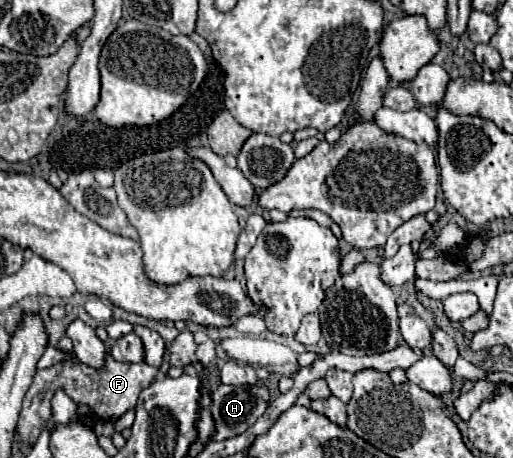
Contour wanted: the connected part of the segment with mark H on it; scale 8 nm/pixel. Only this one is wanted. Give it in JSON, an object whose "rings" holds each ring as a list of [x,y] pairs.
{"rings":[[[256,383],[252,387],[218,385],[212,393],[212,417],[216,423],[214,439],[222,441],[244,433],[268,407],[268,387]]]}

